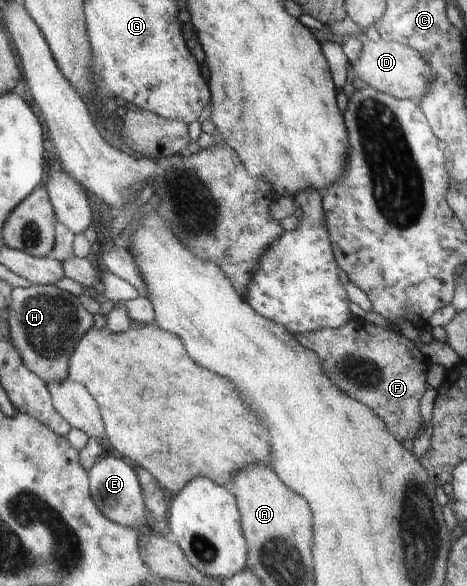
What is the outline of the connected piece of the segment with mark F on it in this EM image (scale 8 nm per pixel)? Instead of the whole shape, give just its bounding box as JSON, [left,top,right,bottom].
[296,316,430,442]

